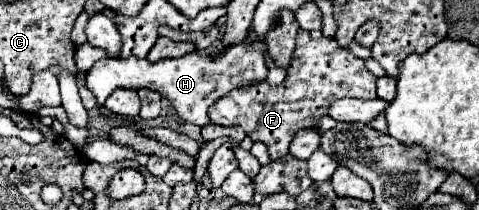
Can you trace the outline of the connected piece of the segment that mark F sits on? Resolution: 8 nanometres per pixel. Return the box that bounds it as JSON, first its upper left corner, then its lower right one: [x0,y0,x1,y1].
[210,30,376,160]

